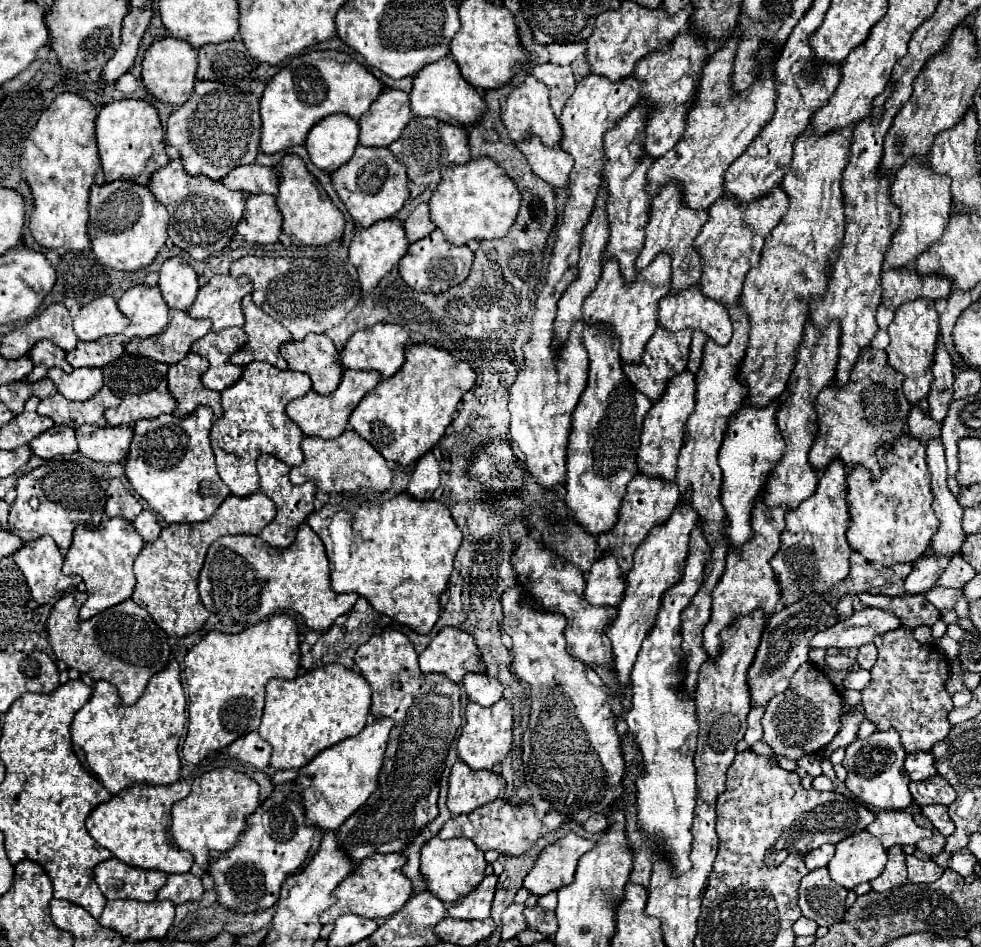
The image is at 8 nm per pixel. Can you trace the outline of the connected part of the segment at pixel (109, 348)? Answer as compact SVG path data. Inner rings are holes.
M124 334L104 336L94 342L78 342L78 346L66 354L66 360L72 368L102 368L122 354L126 342L128 338Z

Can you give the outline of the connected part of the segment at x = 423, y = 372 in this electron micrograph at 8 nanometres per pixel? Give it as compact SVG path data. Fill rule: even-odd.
M412 344L406 348L406 362L396 372L396 376L390 376L382 380L364 400L356 406L356 410L350 416L352 430L362 436L366 442L370 442L386 460L394 460L398 464L414 464L420 456L424 456L446 432L446 428L452 424L454 414L458 410L458 402L462 400L464 392L468 392L476 382L476 372L462 360L456 360L450 352L444 352L442 348L430 346L430 344Z

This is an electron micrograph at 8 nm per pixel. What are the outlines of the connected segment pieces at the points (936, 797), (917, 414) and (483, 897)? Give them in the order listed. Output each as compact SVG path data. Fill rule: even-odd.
M940 774L928 782L912 782L910 794L916 806L928 806L928 804L950 806L956 800L956 790Z
M912 406L912 412L908 416L908 428L910 436L920 440L922 444L928 444L928 440L940 440L940 424L926 416L918 406Z
M494 874L486 876L482 880L480 888L476 888L476 892L472 892L472 896L468 896L468 900L460 900L460 904L452 904L448 908L448 916L462 918L462 920L486 920L490 916L496 882L498 882L498 876L494 876Z

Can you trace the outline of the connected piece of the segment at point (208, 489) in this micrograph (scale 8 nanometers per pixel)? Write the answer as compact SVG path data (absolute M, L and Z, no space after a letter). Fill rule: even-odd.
M200 406L190 416L178 418L164 414L134 424L134 440L126 460L126 478L132 488L158 512L166 522L204 522L230 494L216 470L210 448L212 408Z

